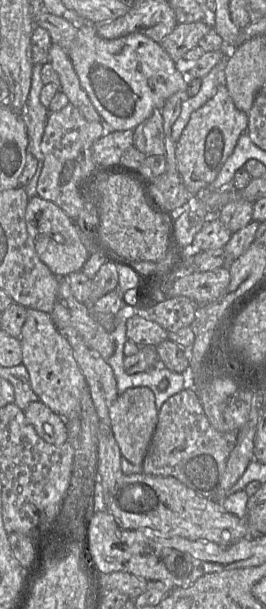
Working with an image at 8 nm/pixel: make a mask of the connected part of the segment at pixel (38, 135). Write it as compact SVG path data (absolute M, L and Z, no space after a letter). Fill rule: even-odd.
M36 64L32 69L31 88L24 111L21 114L26 125L28 135L28 153L38 160L37 171L29 184L24 188L28 197L37 196L37 183L41 175L44 156L41 150L41 142L44 134L44 127L49 110L40 101L40 93L44 86L41 78L42 64Z

